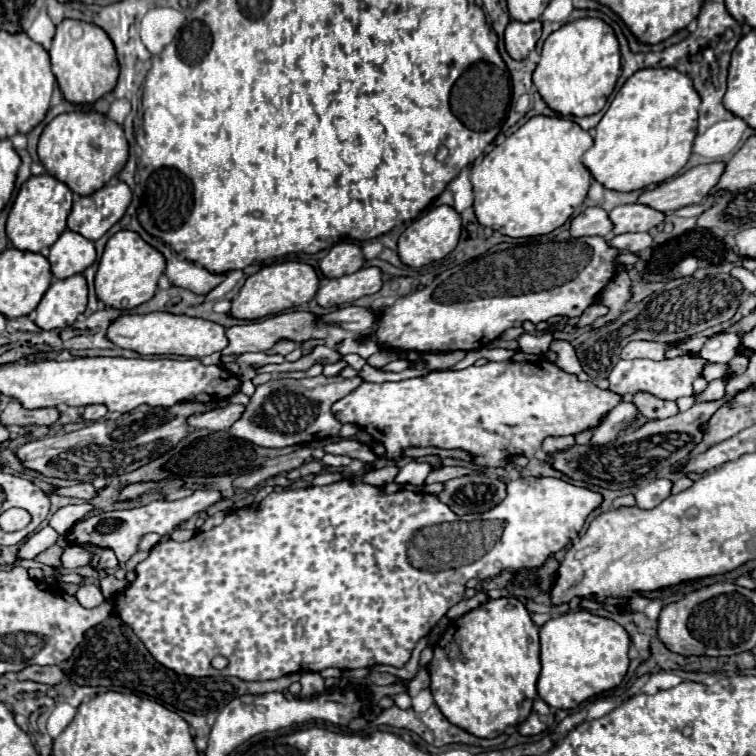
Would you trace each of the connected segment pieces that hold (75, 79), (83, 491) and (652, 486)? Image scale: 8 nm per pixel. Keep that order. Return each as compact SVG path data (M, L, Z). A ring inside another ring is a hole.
M62 20L50 46L50 62L64 98L72 104L92 104L112 92L118 80L118 60L112 40L104 30L80 20Z
M80 482L80 484L74 484L74 486L62 486L62 488L56 488L54 494L58 494L58 496L74 496L74 498L82 498L82 500L90 500L90 498L94 498L96 488L94 488L90 482Z
M656 478L656 480L652 480L646 486L642 486L642 488L636 490L636 494L634 494L636 496L636 504L640 508L644 508L644 510L654 508L664 498L670 496L670 490L672 490L672 480L668 480L668 478Z

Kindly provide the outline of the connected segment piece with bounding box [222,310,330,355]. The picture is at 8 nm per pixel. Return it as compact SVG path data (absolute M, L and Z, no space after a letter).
M298 310L280 312L276 316L270 316L270 318L264 318L264 320L258 320L258 322L238 324L238 326L226 328L228 346L222 350L222 355L264 352L264 350L272 348L282 338L288 338L288 340L294 340L294 342L306 342L310 338L326 338L328 328L330 328L328 324L316 324L316 316L310 314L310 312L298 312Z

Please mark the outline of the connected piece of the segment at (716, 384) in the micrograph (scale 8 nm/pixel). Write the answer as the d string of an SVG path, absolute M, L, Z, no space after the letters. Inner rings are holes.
M712 380L708 382L706 390L700 394L694 394L696 402L712 402L712 400L722 400L726 396L726 380Z

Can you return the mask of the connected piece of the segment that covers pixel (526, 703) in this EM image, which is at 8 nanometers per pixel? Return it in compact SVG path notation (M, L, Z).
M512 596L486 600L478 608L458 618L434 648L434 656L428 666L430 690L440 712L452 724L478 738L496 738L508 726L522 724L532 710L532 700L536 698L536 682L540 674L538 630L540 628L532 622L528 608Z

